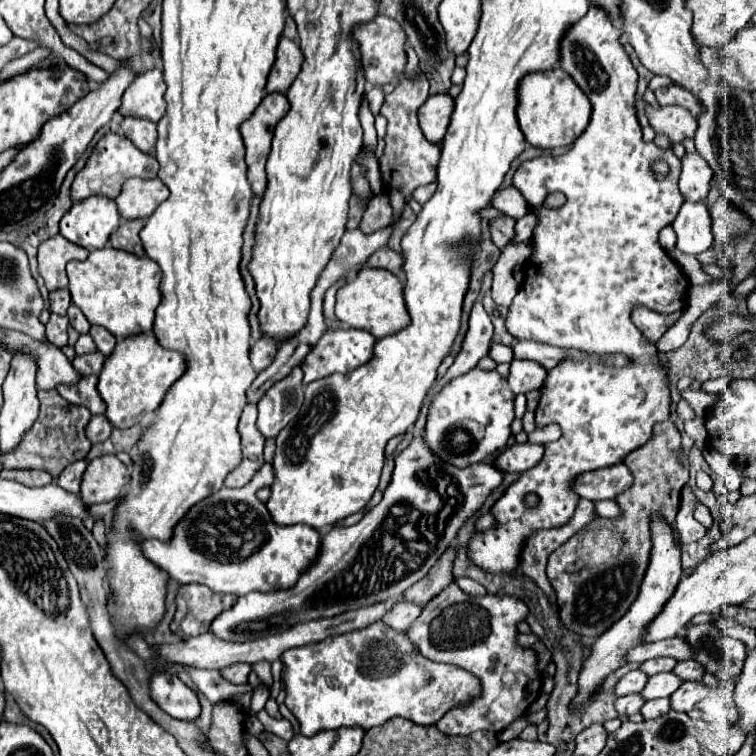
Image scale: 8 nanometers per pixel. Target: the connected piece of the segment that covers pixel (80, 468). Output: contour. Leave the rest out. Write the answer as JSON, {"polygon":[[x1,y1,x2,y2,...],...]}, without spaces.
{"polygon":[[76,461,72,465,68,465,60,475,58,479,54,481,56,485,60,485,62,489,70,491,70,493,78,493,80,491,80,481,82,481,82,473,86,469,86,461]]}

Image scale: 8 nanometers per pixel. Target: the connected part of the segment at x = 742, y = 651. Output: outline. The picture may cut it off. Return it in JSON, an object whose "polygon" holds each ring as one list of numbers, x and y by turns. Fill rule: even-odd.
{"polygon":[[712,623,686,627,684,641,692,649,692,659,720,683,736,681,740,677,746,661,746,647,742,641,724,635]]}

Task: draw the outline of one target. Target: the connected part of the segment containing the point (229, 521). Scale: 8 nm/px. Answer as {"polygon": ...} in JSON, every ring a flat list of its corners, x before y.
{"polygon":[[252,481,242,489,224,487,196,503,176,525,170,543,142,541,144,555,182,585,200,583,214,593,240,597,250,591,292,589,320,553,320,533,306,525,274,523,266,505,254,495,254,485,260,483]]}

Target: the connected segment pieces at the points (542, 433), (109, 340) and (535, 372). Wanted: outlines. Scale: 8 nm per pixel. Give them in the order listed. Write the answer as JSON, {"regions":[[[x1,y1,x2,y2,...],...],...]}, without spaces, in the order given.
{"regions":[[[546,425,546,427,540,427,540,429,534,429,528,437,530,443,540,443,540,445,546,445,550,441,556,441,560,437,560,427,558,425]],[[94,325,94,327,90,329,90,335,92,335,96,347,108,357,108,355,112,353,114,345,116,345,116,337,114,337,108,329,104,329,104,327,100,327,100,325]],[[514,359,508,375,508,383,514,393,528,393,542,387,548,371,532,359]]]}

